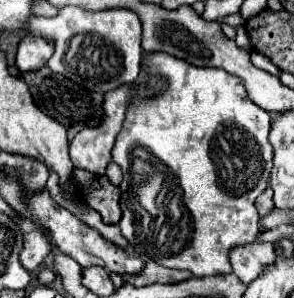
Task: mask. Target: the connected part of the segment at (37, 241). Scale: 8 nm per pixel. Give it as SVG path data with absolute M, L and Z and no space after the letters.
M31 231L25 233L25 245L23 245L23 253L21 253L21 265L27 271L35 271L43 259L51 253L53 245L49 241L47 235L43 235L41 231Z

